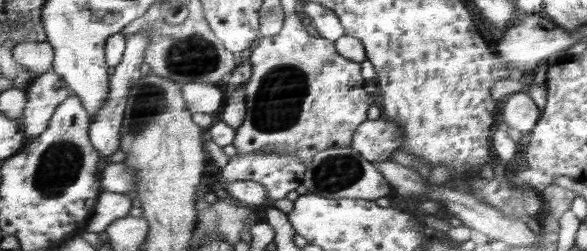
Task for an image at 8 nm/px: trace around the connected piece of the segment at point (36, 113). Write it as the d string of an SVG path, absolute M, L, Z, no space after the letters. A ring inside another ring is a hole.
M51 69L37 75L26 88L28 103L24 107L20 127L26 142L36 139L50 123L54 110L70 96L68 84Z

